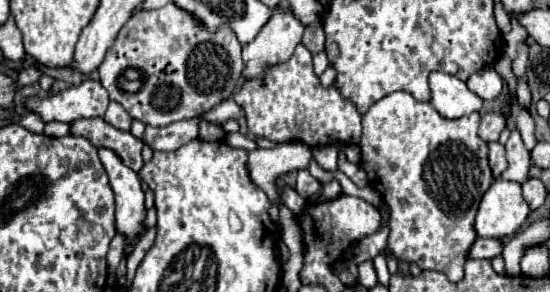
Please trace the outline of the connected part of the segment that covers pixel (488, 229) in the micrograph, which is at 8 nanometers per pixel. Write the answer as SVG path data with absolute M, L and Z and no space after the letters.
M495 180L483 194L475 218L479 238L503 238L521 230L531 214L529 204L521 194L521 184Z

